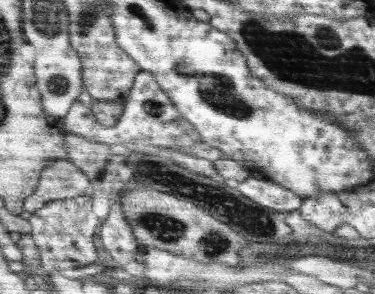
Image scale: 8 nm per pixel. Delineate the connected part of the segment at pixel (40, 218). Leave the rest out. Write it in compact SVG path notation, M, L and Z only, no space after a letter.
M91 192L85 195L69 198L64 200L57 200L46 203L41 209L33 211L28 218L32 226L32 239L34 239L35 246L41 255L42 271L59 271L61 269L77 269L82 265L90 265L96 261L96 247L94 247L94 238L97 236L100 221L94 212L92 212Z

